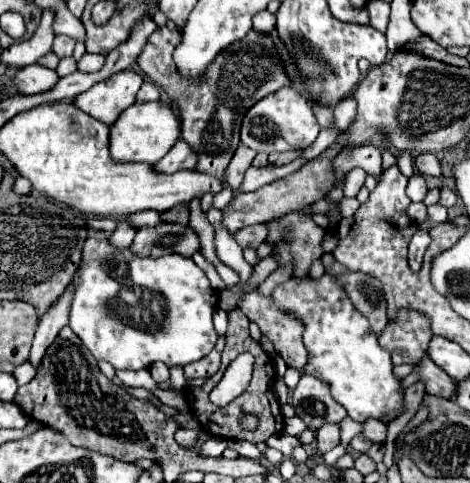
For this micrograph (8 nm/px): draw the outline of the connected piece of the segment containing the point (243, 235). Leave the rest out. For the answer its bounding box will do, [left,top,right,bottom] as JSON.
[234,225,268,247]

